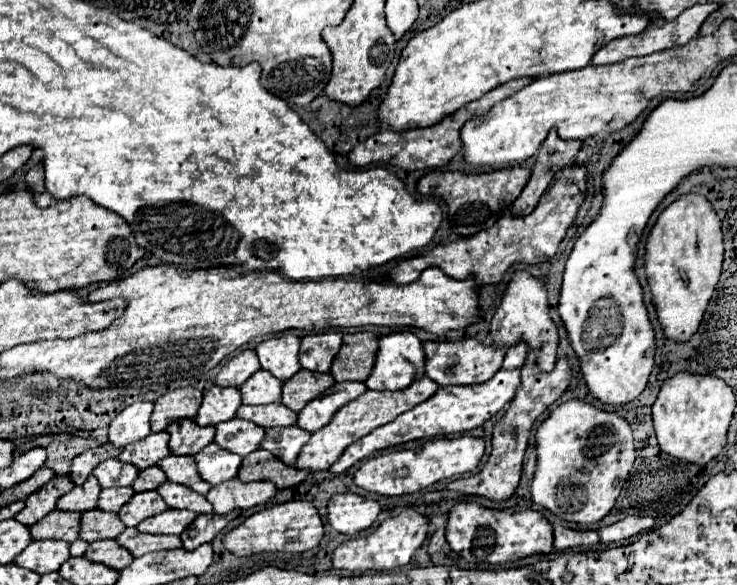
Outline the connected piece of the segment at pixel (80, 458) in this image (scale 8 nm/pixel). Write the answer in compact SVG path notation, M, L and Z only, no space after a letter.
M104 443L104 445L96 447L96 449L88 449L88 451L80 453L80 455L76 455L74 461L72 461L72 469L70 469L72 481L76 485L82 485L98 463L102 463L108 457L116 457L120 451L122 451L122 447L114 447L112 443Z

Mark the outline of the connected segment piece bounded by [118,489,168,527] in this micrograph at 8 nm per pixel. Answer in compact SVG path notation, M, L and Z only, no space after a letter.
M144 491L144 493L136 493L128 505L124 505L124 509L118 511L120 519L126 523L126 527L136 527L140 521L158 515L162 511L166 511L168 505L162 501L162 497L158 495L158 491Z

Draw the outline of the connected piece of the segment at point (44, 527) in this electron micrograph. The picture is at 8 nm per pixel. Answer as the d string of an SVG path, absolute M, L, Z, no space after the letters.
M50 511L44 519L30 527L34 539L62 539L62 541L76 541L80 533L80 517L78 511Z

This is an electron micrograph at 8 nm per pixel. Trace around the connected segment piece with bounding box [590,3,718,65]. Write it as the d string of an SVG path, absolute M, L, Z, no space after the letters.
M696 3L694 7L690 9L684 9L684 13L680 13L676 19L660 25L660 27L646 27L642 33L638 35L630 35L630 37L622 37L622 39L614 39L610 41L608 45L600 47L590 65L612 65L612 63L620 63L628 57L636 57L636 55L650 55L650 53L656 53L656 51L664 51L664 49L672 49L672 47L678 47L678 45L684 45L688 43L690 39L694 39L698 35L698 29L700 25L704 23L704 19L714 11L718 9L716 3Z

